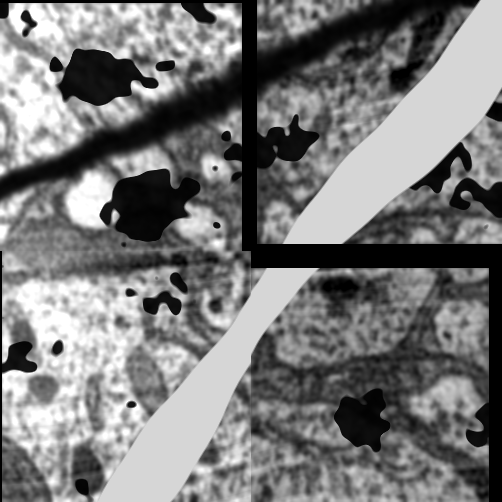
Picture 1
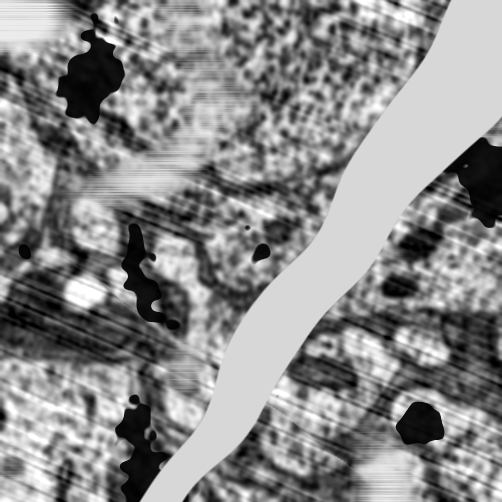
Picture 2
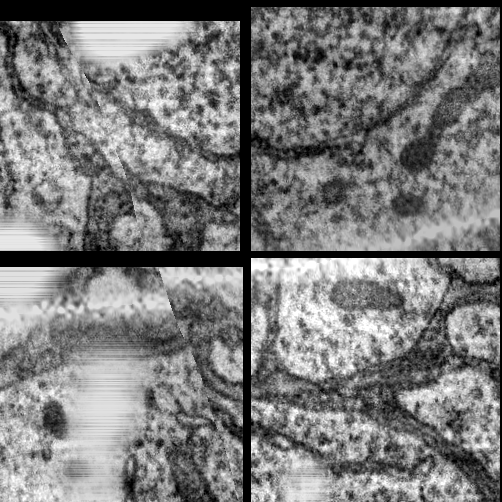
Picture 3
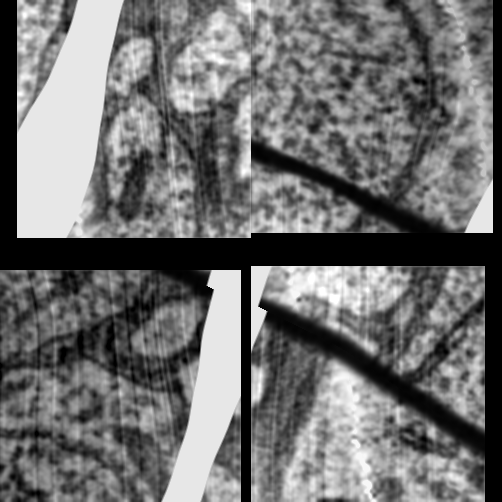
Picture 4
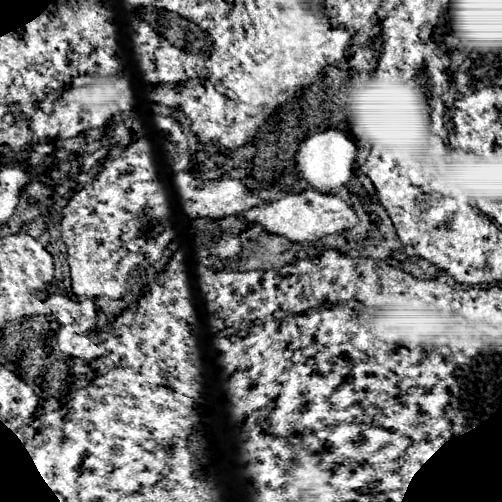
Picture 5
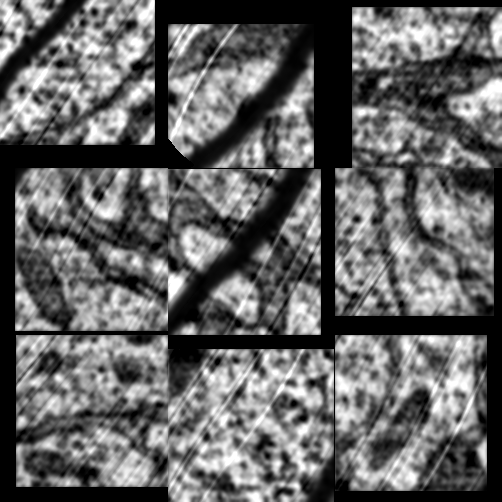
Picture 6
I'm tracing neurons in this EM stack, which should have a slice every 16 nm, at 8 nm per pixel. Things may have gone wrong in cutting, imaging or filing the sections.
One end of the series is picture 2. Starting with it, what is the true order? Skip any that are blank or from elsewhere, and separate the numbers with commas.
2, 3, 4, 6, 1, 5

